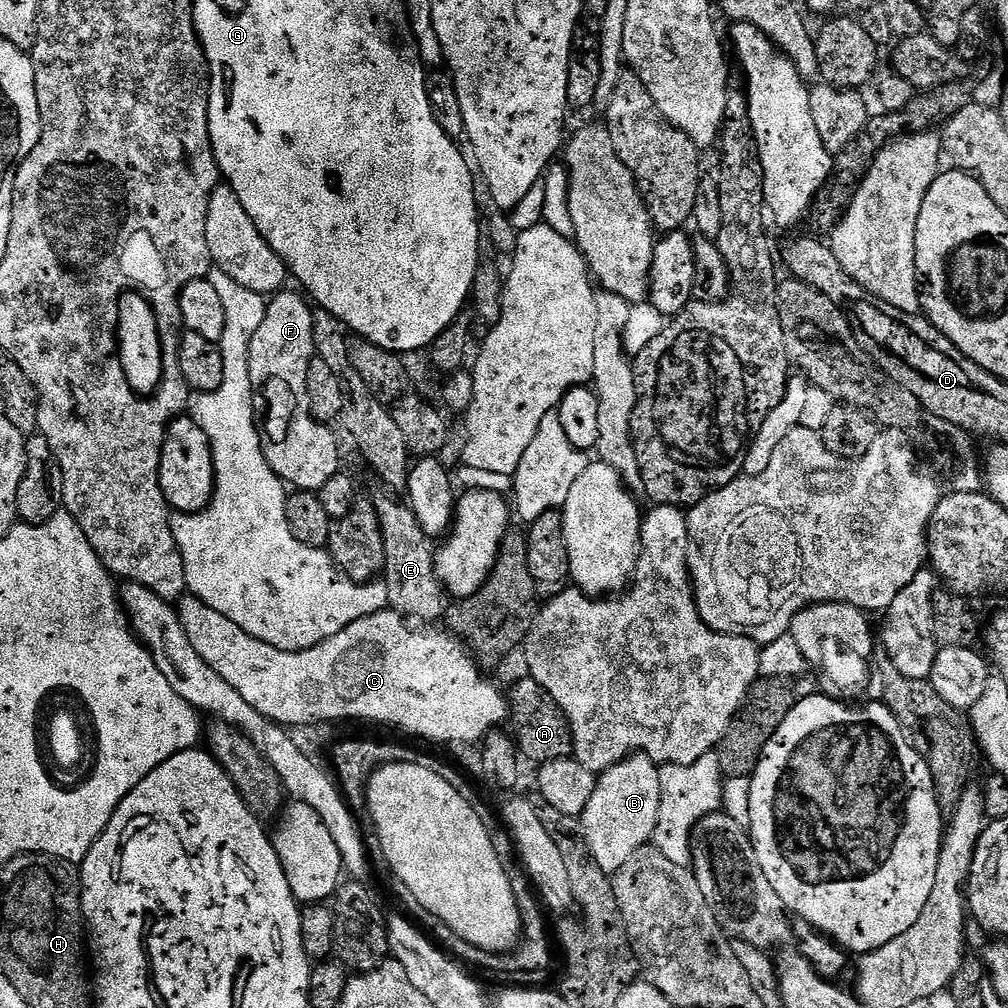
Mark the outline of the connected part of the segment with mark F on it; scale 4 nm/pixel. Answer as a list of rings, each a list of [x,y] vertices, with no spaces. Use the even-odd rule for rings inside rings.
[[[281,290],[267,301],[262,326],[250,344],[250,378],[262,404],[262,432],[266,437],[269,464],[286,485],[316,492],[341,471],[340,444],[327,423],[312,414],[306,386],[310,362],[317,355],[314,338],[315,314],[303,291]]]

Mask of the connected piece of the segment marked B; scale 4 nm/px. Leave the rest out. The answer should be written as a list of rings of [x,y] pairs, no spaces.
[[[633,754],[627,760],[610,766],[605,772],[599,773],[594,794],[590,794],[590,802],[586,802],[584,815],[579,817],[581,828],[584,829],[584,837],[590,846],[592,857],[602,870],[609,874],[615,874],[630,862],[630,858],[639,848],[645,847],[651,841],[658,814],[660,813],[661,780],[660,769],[650,757],[643,754]]]

